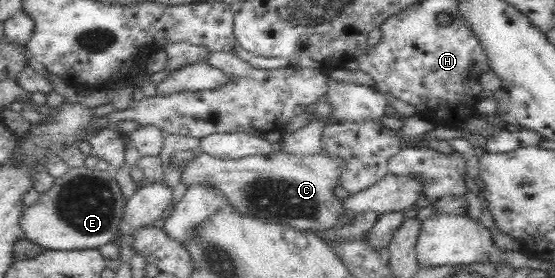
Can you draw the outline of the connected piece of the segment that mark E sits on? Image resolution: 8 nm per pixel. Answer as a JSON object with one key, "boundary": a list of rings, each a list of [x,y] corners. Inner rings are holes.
{"boundary":[[[85,165],[70,168],[34,205],[24,208],[19,220],[24,238],[53,251],[90,250],[108,244],[127,203],[114,176],[113,170],[93,170]]]}

